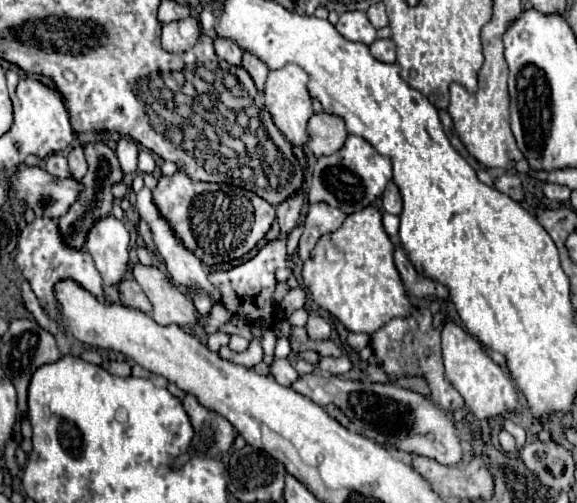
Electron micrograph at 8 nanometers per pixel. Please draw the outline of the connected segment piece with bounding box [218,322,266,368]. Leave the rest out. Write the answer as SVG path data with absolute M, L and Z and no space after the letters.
M258 324L258 332L254 334L254 340L250 342L250 346L244 350L244 352L234 352L234 350L230 350L228 346L222 346L220 348L220 356L222 358L226 358L226 360L230 360L230 362L234 362L234 364L240 364L240 366L246 366L246 368L252 368L252 366L256 366L260 360L262 360L262 346L260 346L260 336L264 334L264 330L266 330L266 324Z

